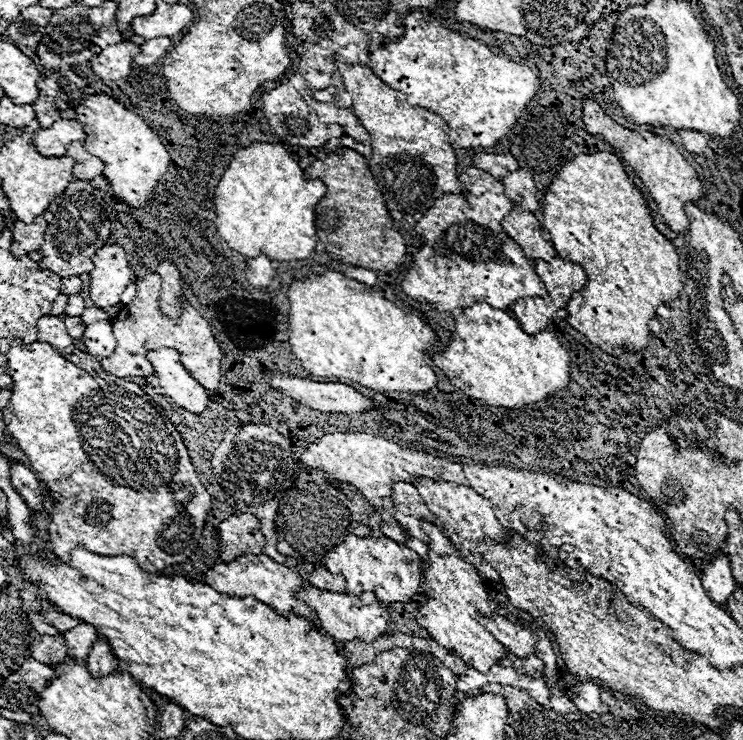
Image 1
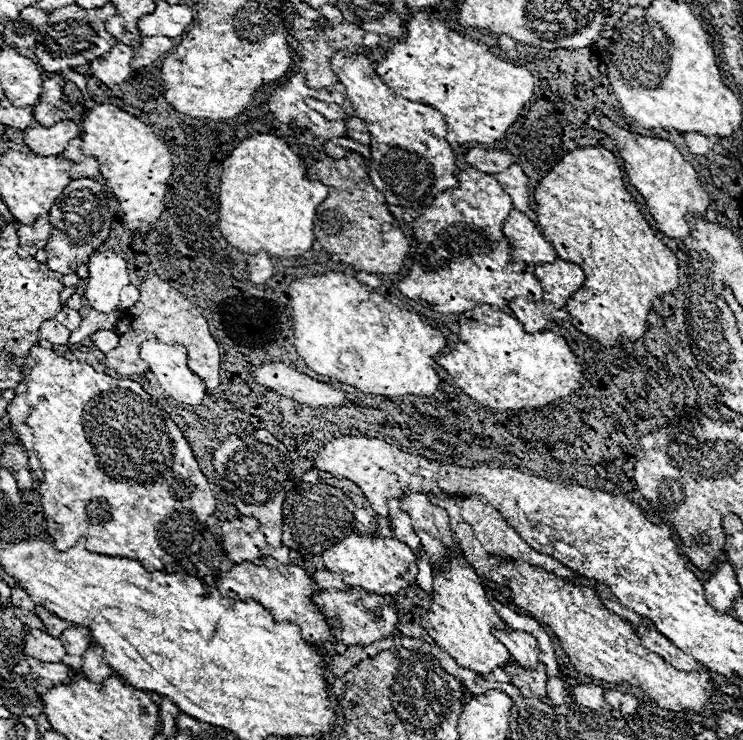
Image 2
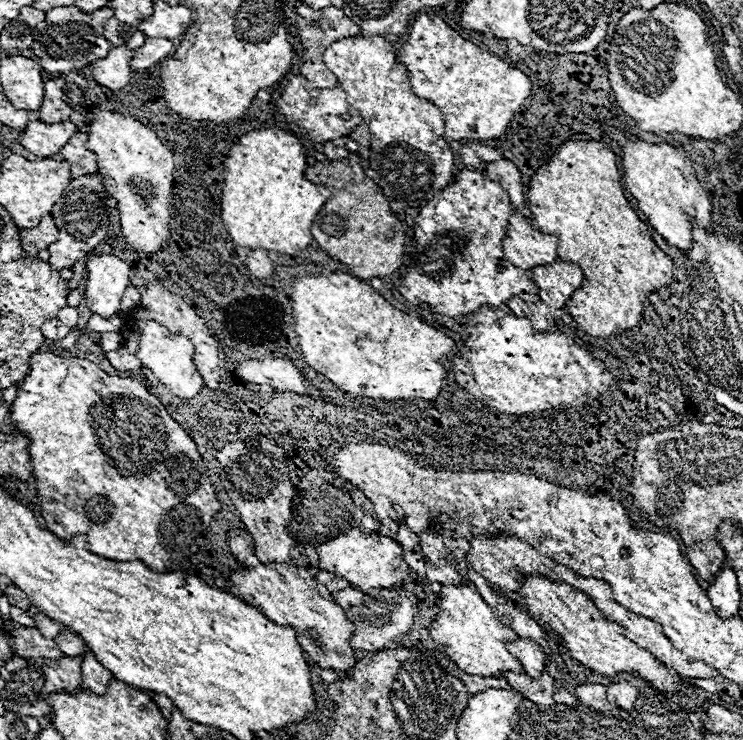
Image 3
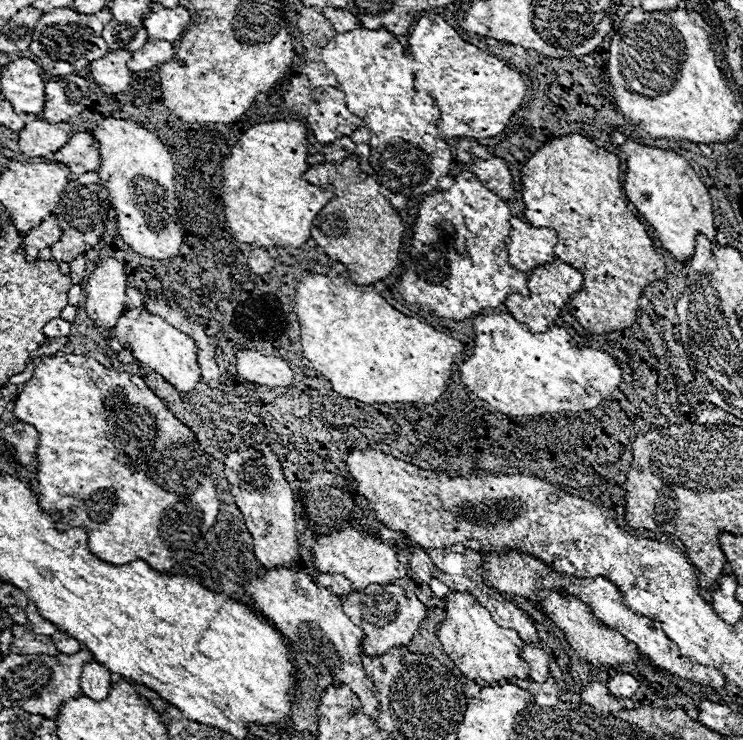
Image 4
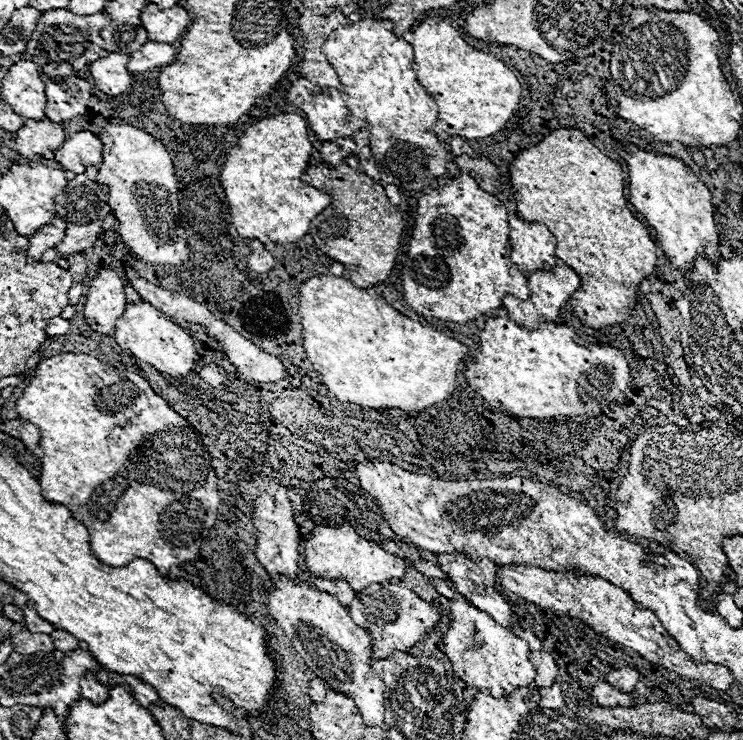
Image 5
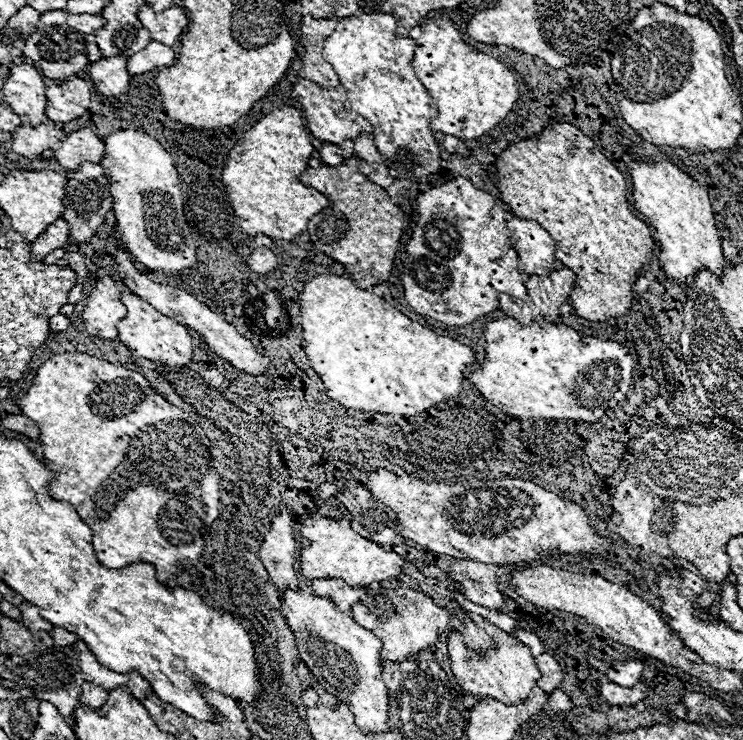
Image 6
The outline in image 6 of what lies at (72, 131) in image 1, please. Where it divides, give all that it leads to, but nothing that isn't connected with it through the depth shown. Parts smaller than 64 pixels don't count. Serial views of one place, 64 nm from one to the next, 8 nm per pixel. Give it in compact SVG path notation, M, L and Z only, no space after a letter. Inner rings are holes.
M22 124L20 130L12 132L12 150L20 156L40 156L44 150L52 150L64 138L64 130L54 124L40 124L40 126L26 126Z

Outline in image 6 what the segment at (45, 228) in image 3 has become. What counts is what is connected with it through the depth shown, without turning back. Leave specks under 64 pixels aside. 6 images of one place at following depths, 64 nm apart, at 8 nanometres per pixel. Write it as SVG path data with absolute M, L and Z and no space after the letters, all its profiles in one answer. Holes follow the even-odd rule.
M58 218L52 226L48 226L38 238L36 242L32 242L32 258L36 262L42 262L50 252L64 248L68 244L68 236L70 236L70 228L68 222Z

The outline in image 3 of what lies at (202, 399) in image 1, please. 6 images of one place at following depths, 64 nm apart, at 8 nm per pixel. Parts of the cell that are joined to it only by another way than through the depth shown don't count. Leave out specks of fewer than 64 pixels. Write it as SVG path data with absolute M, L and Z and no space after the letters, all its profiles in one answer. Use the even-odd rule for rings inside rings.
M140 320L136 322L136 326L140 328L140 342L136 356L140 358L142 366L150 368L156 374L156 378L178 398L194 398L198 390L204 386L204 380L196 370L196 364L192 362L194 354L192 342L180 334L170 334L164 326L152 320Z

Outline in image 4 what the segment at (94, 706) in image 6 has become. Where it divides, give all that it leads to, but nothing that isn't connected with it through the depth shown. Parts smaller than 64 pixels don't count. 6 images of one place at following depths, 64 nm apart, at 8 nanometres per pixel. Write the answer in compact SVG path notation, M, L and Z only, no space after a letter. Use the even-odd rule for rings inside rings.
M88 662L82 670L80 678L80 688L84 696L90 696L94 700L104 700L110 690L110 672L98 664L98 662Z

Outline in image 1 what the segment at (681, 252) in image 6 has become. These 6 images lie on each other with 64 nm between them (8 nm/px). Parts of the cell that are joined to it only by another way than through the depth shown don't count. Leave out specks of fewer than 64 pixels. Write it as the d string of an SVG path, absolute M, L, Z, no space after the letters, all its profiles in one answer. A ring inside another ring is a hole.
M586 100L586 104L584 104L582 122L586 124L586 130L590 134L604 136L612 148L620 150L620 158L626 162L630 172L636 178L640 178L642 188L646 188L646 194L656 202L660 220L672 232L686 234L688 232L688 216L684 214L684 206L686 206L686 202L698 204L698 200L704 198L704 192L702 192L702 182L700 182L696 170L688 164L688 160L680 154L680 150L668 138L662 138L662 136L656 136L656 134L644 132L644 130L632 132L632 130L616 124L592 100Z

